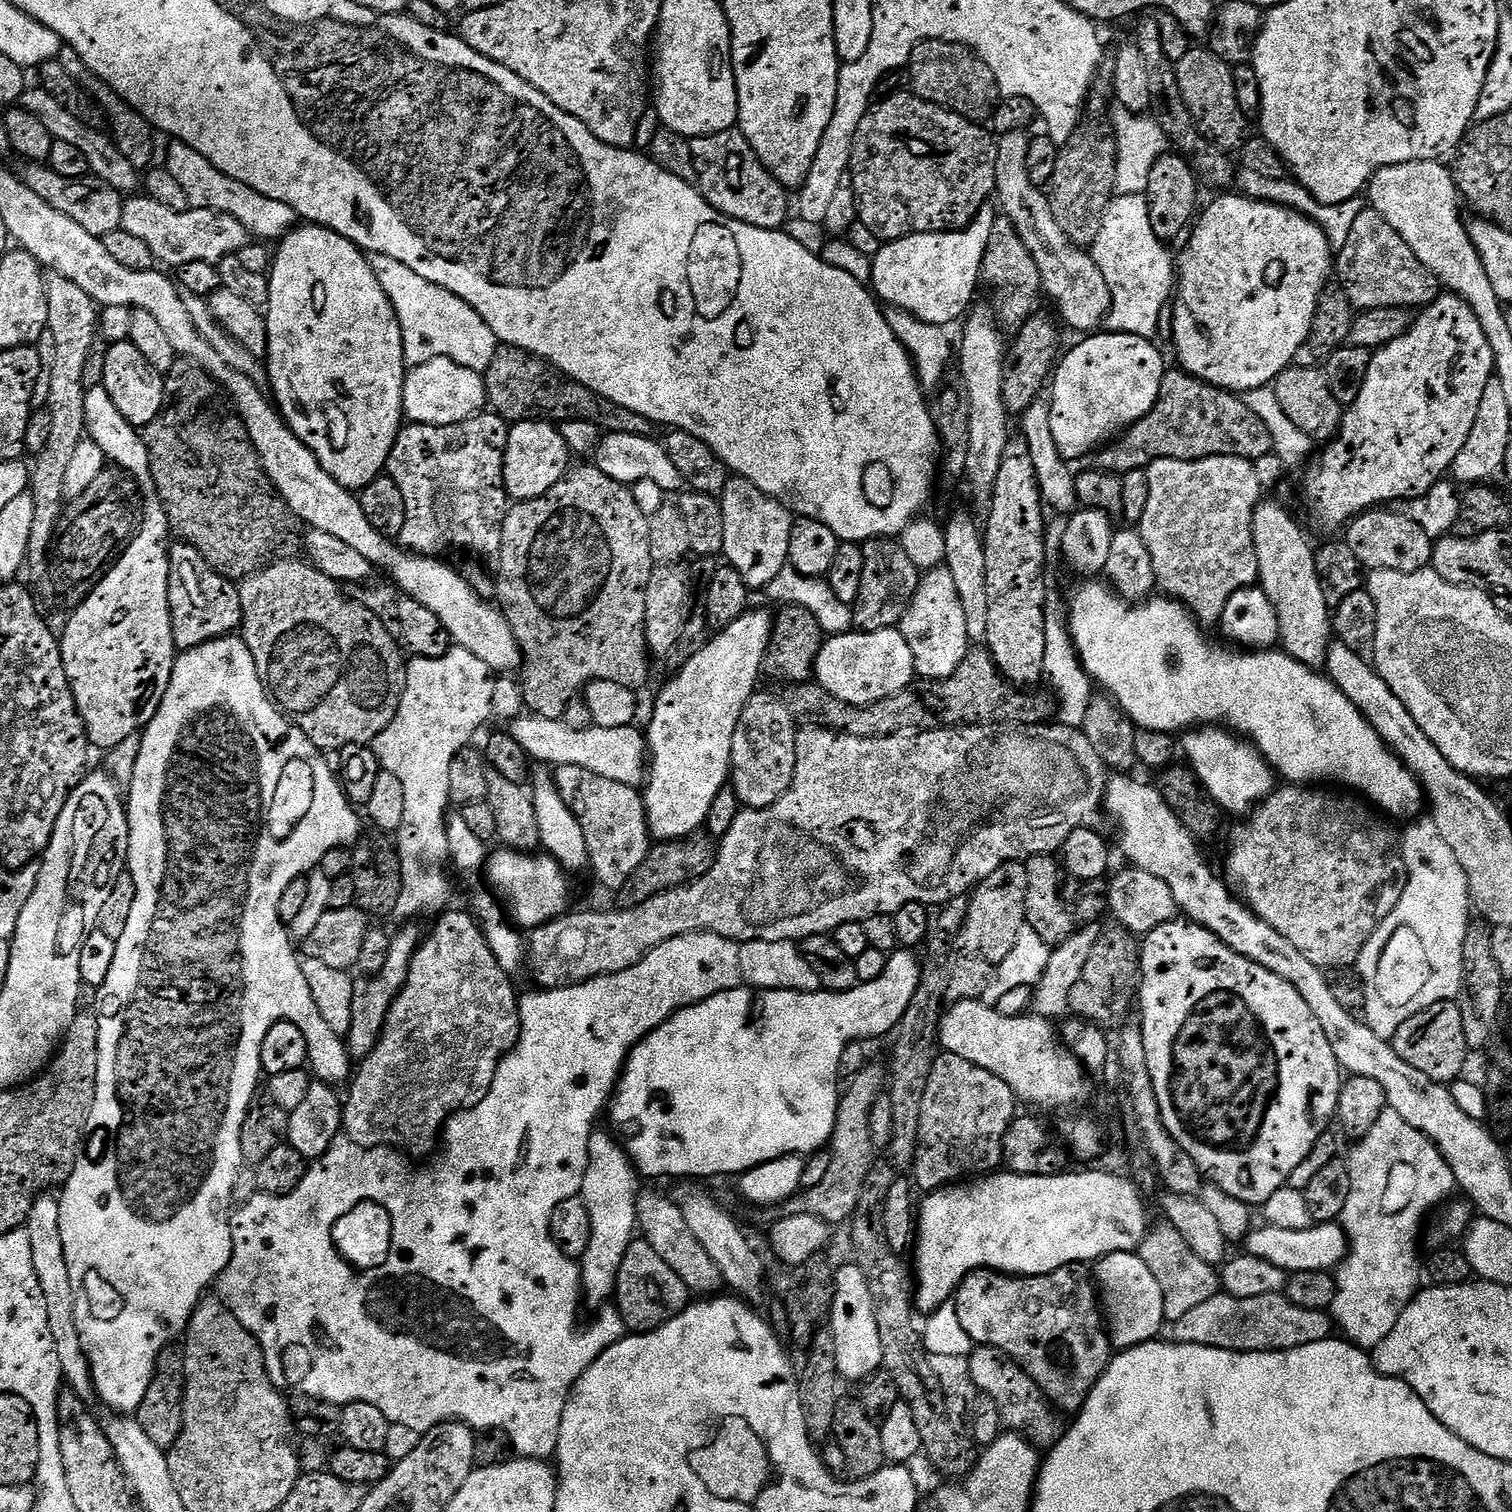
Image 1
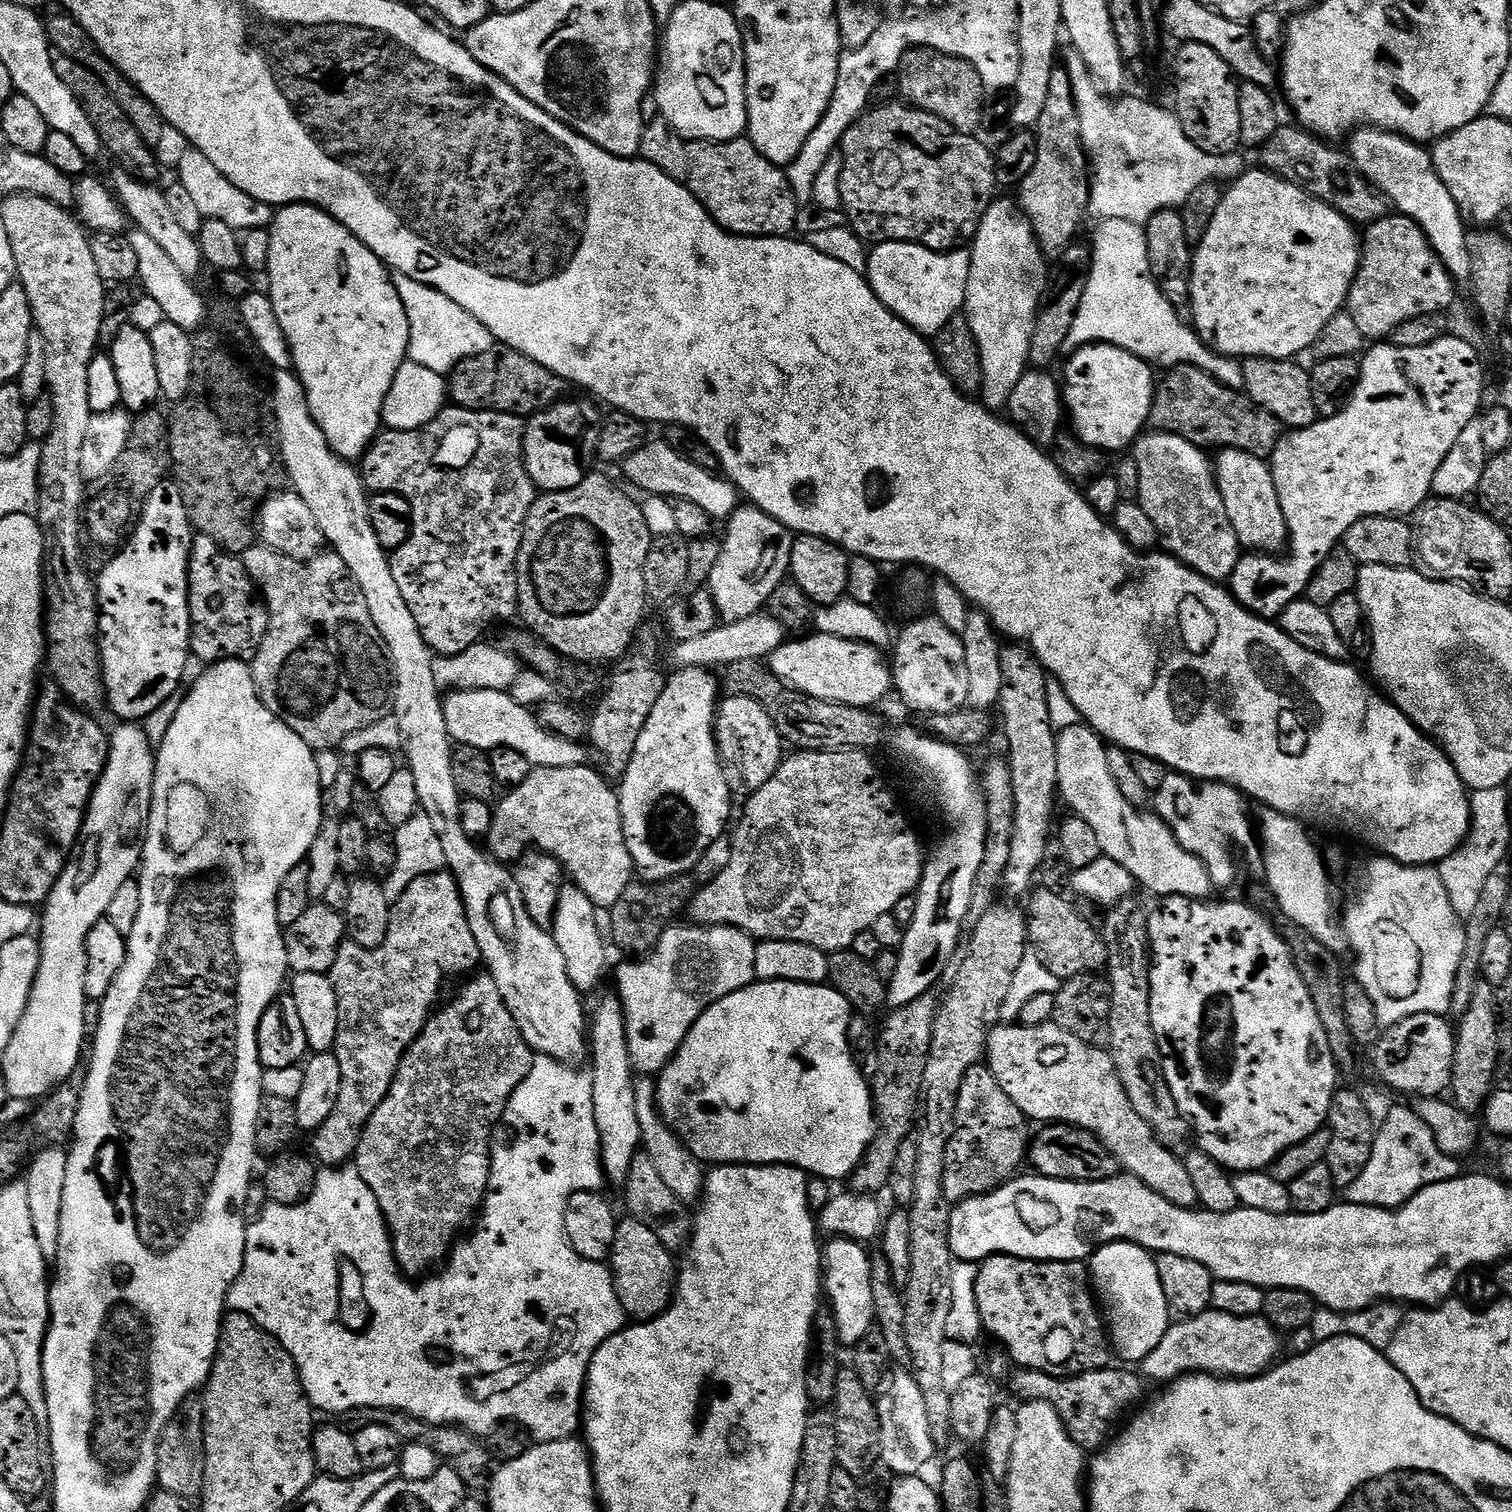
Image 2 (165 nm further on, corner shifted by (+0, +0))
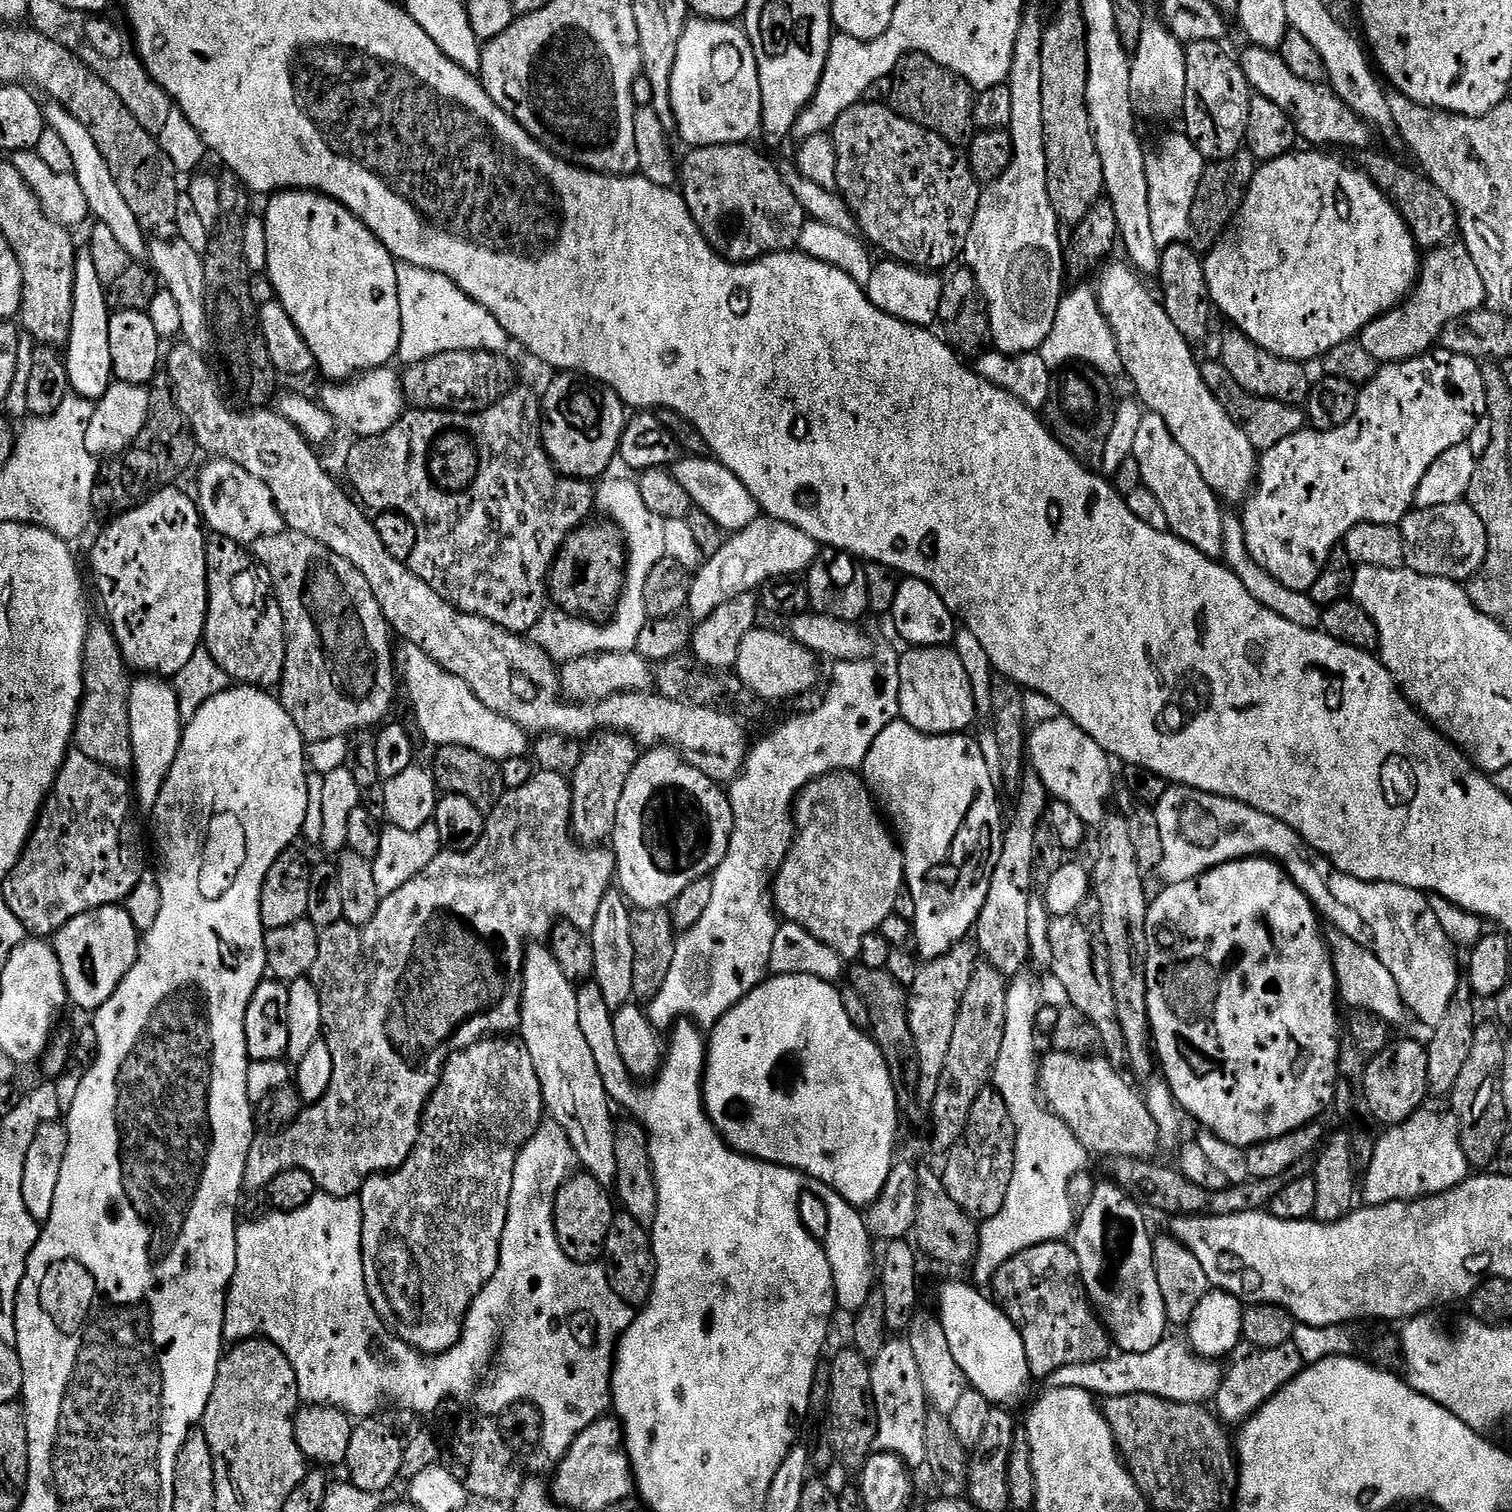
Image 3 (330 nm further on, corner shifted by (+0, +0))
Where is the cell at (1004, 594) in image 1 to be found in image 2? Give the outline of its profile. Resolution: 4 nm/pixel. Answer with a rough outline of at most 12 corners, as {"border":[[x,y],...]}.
{"border":[[1001,654],[998,711],[1014,778],[1005,893],[1027,897],[1058,805],[1049,673]]}

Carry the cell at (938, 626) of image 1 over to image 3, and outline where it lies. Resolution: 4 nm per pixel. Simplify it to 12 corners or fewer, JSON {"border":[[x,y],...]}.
{"border":[[909,647],[899,719],[927,736],[978,719],[955,647]]}

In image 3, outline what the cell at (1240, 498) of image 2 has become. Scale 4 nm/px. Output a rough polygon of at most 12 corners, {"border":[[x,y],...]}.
{"border":[[1122,262],[1094,291],[1141,405],[1213,494],[1247,501],[1256,448],[1193,345]]}

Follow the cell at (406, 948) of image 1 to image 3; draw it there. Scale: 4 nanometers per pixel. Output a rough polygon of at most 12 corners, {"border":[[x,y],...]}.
{"border":[[569,777],[505,791],[310,973],[330,1090],[243,1191],[395,1172],[446,1062],[520,1026],[524,950],[616,857]]}

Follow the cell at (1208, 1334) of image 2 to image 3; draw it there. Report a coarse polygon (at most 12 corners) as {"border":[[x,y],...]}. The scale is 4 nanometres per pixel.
{"border":[[1187,1339],[1066,1366],[1048,1388],[1204,1404],[1223,1376]]}

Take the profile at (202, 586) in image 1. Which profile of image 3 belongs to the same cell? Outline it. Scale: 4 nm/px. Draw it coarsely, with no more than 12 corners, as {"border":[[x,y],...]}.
{"border":[[206,540],[203,647],[240,686],[286,662],[270,574],[245,545]]}

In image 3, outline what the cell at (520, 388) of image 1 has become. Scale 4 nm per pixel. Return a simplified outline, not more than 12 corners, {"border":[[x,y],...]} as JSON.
{"border":[[450,350],[407,365],[416,410],[485,412],[516,372],[498,352]]}

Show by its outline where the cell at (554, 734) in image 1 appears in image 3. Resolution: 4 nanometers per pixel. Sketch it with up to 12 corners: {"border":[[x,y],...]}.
{"border":[[418,646],[398,652],[421,734],[497,762],[525,755],[523,728],[482,706]]}

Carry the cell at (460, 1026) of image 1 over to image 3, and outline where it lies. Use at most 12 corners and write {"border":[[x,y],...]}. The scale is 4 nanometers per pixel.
{"border":[[523,1043],[446,1062],[360,1187],[366,1288],[449,1352],[498,1270],[545,1116]]}

